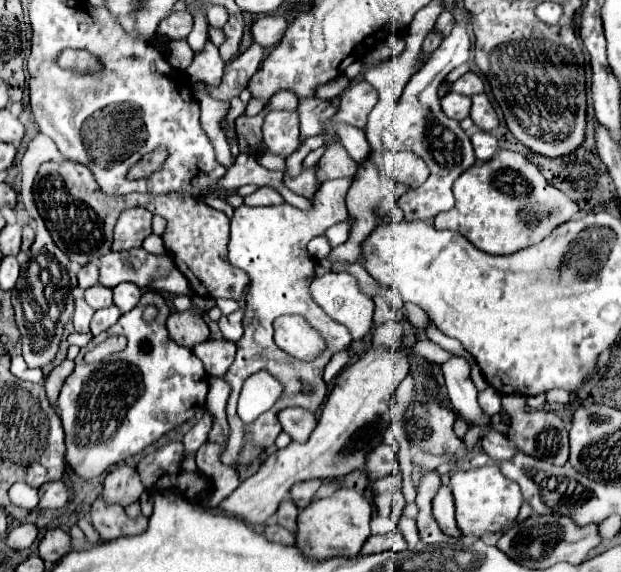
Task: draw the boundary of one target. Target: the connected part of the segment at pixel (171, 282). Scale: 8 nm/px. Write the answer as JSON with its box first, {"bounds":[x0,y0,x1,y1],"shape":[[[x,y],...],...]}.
{"bounds":[151,268,191,294],"shape":[[[173,268],[173,272],[163,278],[163,280],[155,280],[151,284],[153,290],[163,290],[163,292],[173,292],[173,294],[191,294],[189,282],[183,278],[183,274],[179,274],[177,268]]]}

